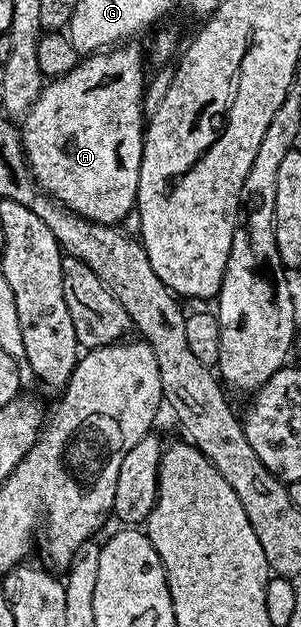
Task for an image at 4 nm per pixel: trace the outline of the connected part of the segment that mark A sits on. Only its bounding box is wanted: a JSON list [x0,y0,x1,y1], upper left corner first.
[19,43,147,226]

